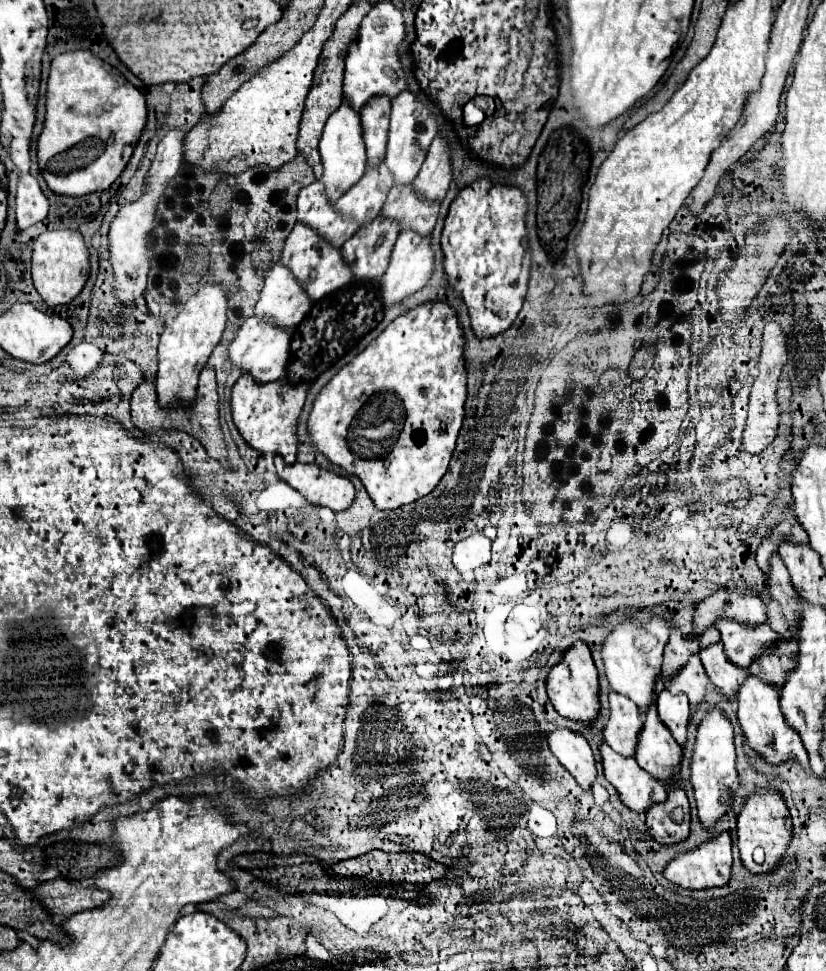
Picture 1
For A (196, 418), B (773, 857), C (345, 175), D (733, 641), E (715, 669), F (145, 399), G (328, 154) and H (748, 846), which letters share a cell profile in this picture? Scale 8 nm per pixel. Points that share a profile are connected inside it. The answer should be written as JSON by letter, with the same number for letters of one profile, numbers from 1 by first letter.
{"A":1,"B":2,"C":3,"D":4,"E":5,"F":1,"G":3,"H":2}

